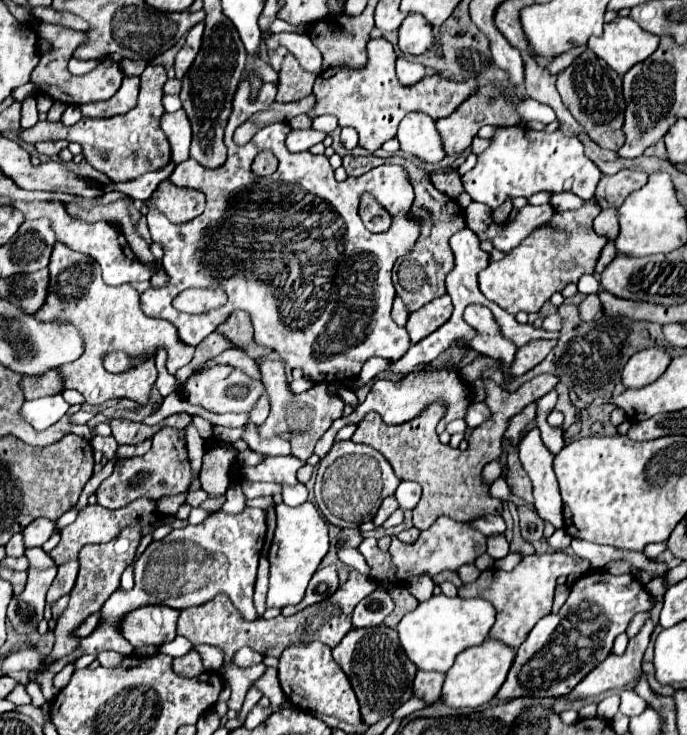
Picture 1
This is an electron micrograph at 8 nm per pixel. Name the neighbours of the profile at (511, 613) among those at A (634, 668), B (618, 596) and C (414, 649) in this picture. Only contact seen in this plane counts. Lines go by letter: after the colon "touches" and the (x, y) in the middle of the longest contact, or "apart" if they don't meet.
A: apart
B: touches (532, 629)
C: touches (488, 601)

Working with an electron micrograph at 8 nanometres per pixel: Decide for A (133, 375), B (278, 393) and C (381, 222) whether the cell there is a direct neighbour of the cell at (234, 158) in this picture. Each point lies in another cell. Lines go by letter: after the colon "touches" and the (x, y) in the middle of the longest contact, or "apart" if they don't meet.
A: touches (164, 319)
B: touches (282, 360)
C: touches (382, 207)

